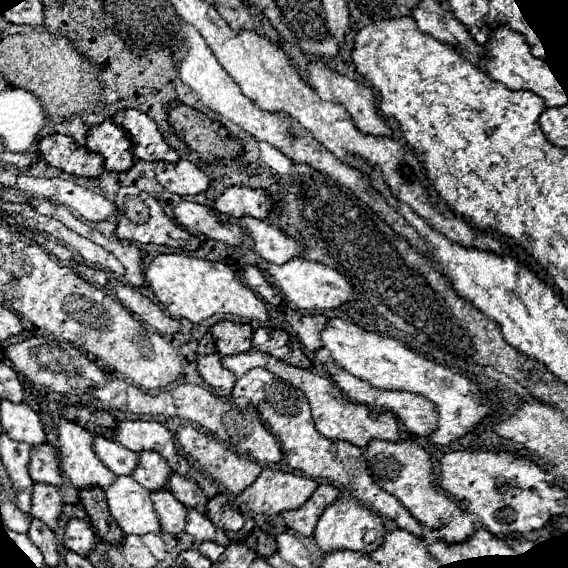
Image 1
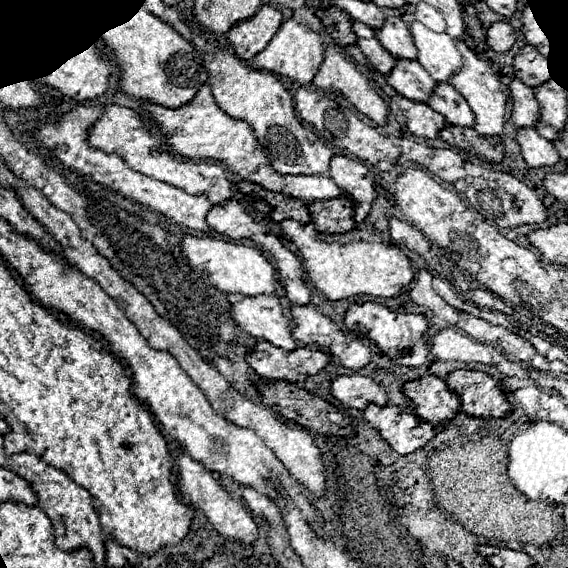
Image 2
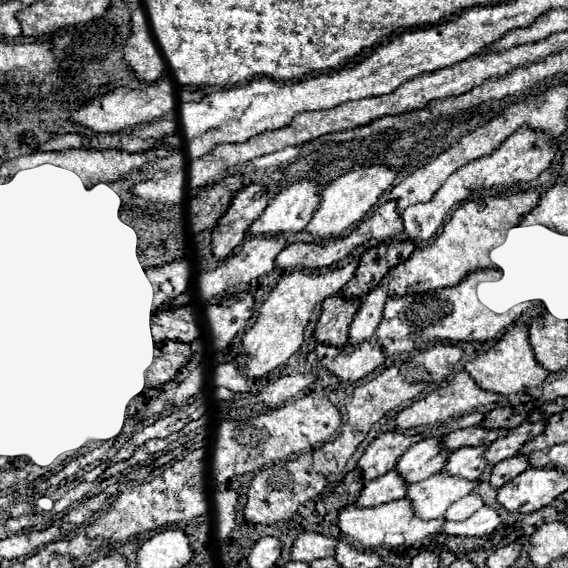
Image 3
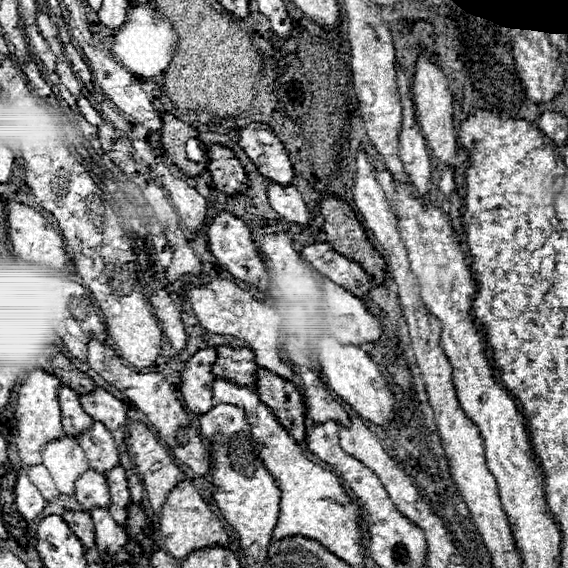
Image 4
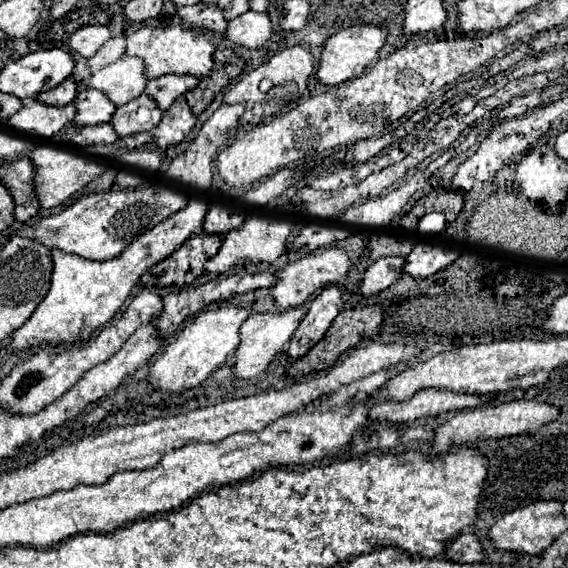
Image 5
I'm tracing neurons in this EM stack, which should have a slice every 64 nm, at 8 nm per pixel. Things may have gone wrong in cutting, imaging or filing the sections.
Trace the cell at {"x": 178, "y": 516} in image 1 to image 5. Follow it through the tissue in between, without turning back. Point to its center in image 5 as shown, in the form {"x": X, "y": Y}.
{"x": 92, "y": 107}

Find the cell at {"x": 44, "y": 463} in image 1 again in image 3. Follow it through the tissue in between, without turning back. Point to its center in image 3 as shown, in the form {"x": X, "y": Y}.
{"x": 355, "y": 562}

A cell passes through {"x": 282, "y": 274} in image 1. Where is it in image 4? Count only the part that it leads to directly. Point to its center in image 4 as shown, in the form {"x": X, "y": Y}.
{"x": 349, "y": 373}

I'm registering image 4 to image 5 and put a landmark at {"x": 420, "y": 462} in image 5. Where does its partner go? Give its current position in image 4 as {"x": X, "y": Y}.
{"x": 469, "y": 165}

